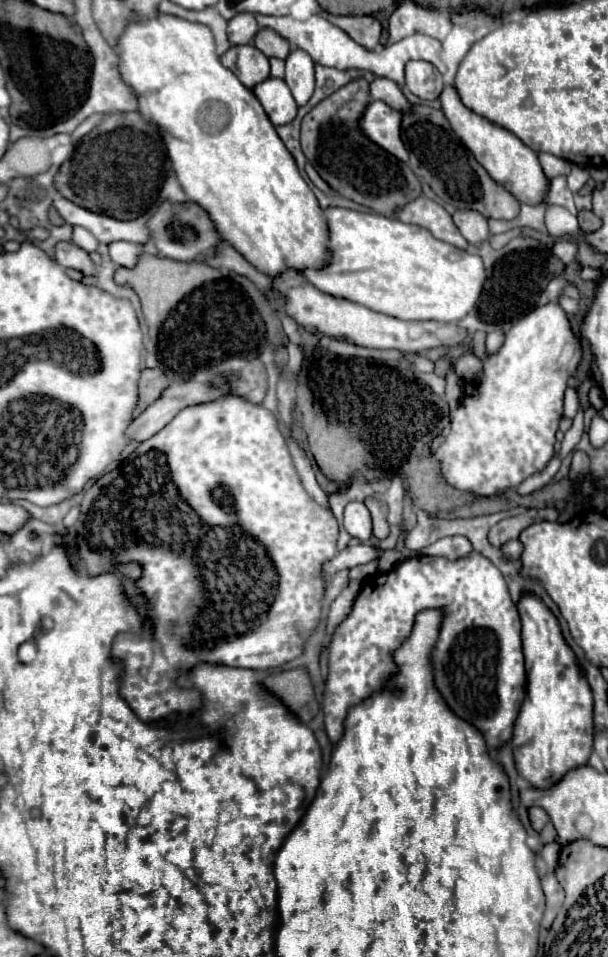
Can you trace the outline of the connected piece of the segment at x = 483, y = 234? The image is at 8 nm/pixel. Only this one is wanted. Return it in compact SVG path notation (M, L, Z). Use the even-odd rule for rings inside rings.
M457 210L453 214L453 222L459 228L461 236L473 244L473 246L481 246L487 238L489 238L489 230L487 230L487 220L481 218L481 214L473 212L473 210Z

